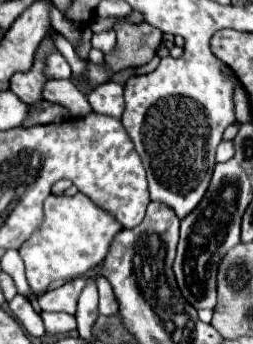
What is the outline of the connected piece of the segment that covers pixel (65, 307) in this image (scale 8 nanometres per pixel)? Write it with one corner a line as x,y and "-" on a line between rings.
97,276
90,278
79,277
65,283
55,290
47,291
45,295
39,297
41,309
43,309
43,311
65,311
65,313
75,313
77,297
81,295
88,279
95,281

